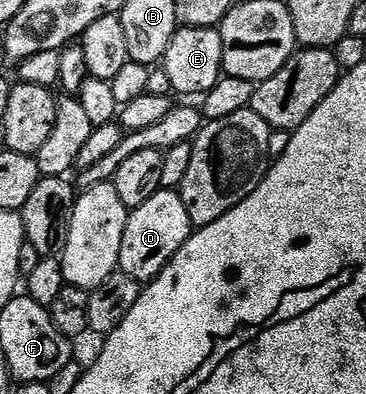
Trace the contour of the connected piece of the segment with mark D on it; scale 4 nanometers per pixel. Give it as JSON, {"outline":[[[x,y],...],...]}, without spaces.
{"outline":[[[158,190],[148,200],[144,200],[144,204],[135,206],[129,211],[126,227],[124,228],[124,240],[120,244],[118,270],[134,277],[141,284],[153,282],[155,276],[172,260],[172,256],[176,256],[180,247],[189,240],[191,233],[192,227],[188,216],[188,208],[184,208],[181,193],[178,190]]]}

